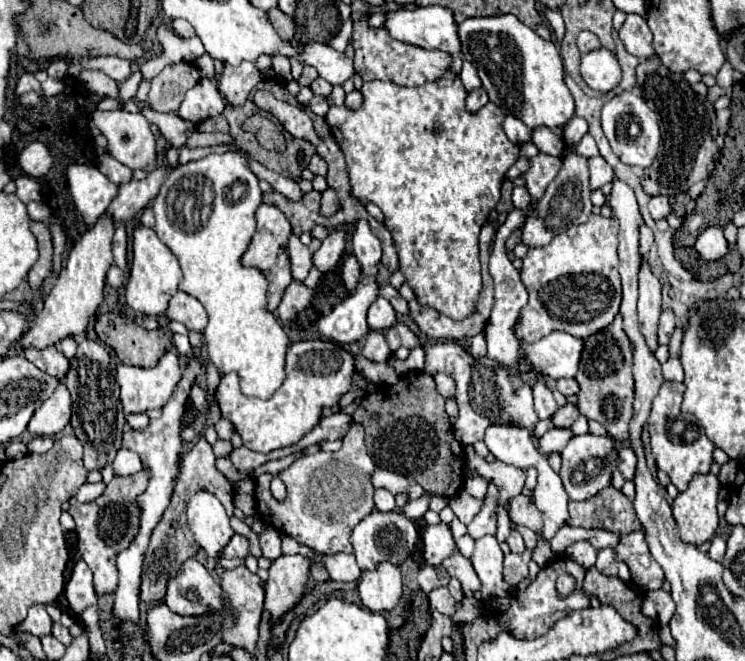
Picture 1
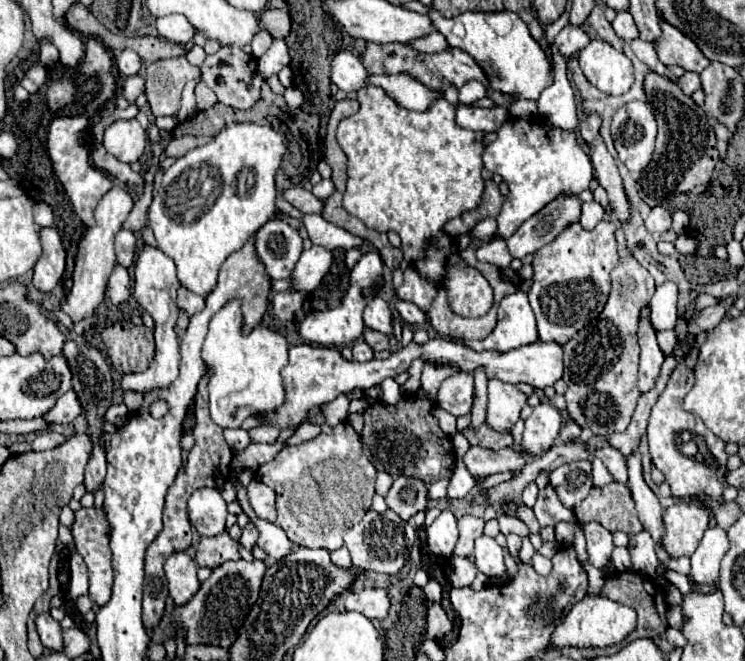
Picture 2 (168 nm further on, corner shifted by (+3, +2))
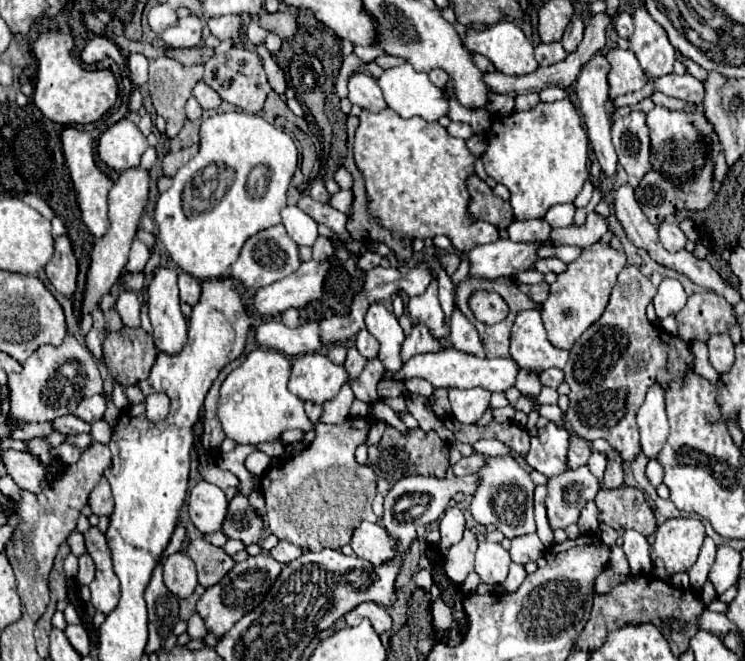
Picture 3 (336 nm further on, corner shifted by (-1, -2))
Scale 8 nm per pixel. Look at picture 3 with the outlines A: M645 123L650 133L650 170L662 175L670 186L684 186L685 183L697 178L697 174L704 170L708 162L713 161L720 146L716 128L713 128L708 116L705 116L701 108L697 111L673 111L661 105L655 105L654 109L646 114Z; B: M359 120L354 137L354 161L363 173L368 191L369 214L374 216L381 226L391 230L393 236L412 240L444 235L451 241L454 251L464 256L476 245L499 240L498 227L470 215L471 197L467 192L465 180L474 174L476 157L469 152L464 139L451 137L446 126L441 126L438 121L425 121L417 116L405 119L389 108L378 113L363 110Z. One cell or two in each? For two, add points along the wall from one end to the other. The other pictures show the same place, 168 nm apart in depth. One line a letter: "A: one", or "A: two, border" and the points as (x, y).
A: one
B: one

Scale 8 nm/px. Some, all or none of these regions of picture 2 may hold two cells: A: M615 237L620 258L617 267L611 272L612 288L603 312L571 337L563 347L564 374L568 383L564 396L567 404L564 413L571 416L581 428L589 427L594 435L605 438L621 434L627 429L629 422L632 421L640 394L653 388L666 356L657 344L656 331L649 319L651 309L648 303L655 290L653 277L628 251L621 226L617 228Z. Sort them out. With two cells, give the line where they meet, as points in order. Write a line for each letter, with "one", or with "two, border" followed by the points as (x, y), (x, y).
A: two, border (647, 304), (639, 311), (636, 324), (637, 346), (639, 348), (637, 388), (640, 393)

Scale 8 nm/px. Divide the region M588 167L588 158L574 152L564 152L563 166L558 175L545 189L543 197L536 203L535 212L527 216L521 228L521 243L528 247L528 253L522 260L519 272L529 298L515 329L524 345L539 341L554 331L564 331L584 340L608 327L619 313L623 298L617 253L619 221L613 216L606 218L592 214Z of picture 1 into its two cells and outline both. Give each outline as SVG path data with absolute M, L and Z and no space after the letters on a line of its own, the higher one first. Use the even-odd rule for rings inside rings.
M564 152L563 166L558 175L545 189L543 197L536 203L535 212L527 216L524 226L521 228L521 243L528 248L545 247L559 233L588 221L593 208L590 201L588 167L588 158L574 152Z
M591 214L588 221L559 233L545 247L528 248L519 272L529 298L515 327L524 345L554 331L564 331L584 340L612 323L623 298L618 244L616 217Z

